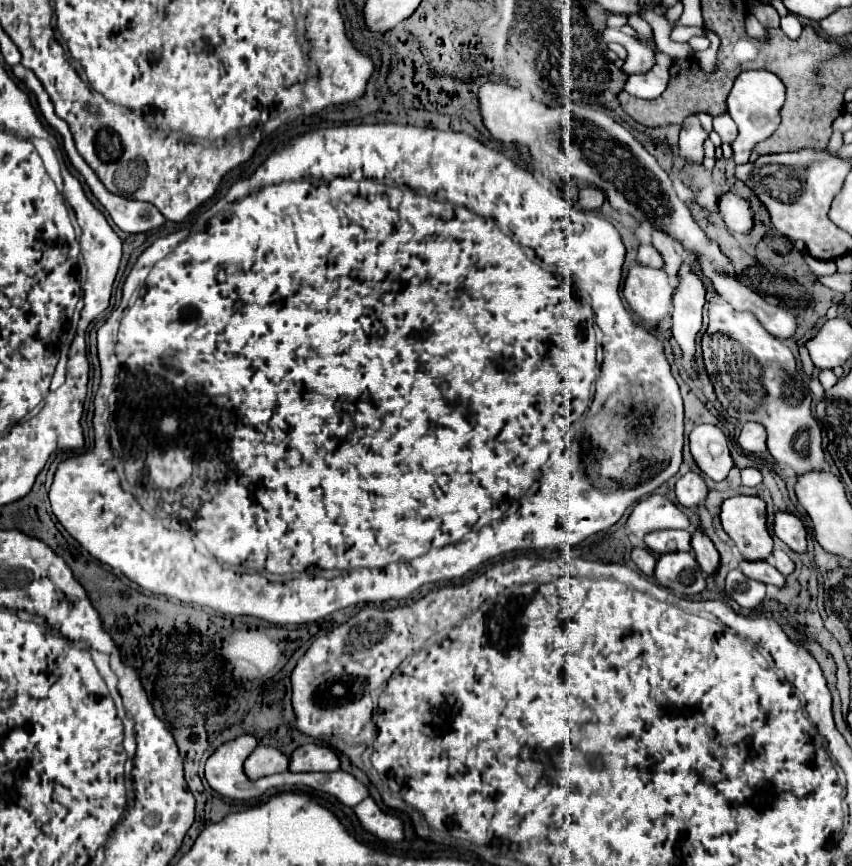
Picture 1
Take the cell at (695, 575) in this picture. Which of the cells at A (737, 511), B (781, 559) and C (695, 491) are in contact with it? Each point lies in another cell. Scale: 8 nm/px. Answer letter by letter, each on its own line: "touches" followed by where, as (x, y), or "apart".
A: apart
B: apart
C: apart

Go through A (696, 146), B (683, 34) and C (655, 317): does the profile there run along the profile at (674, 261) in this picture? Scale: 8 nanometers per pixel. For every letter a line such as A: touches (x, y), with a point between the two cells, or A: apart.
A: apart
B: apart
C: touches (667, 274)

